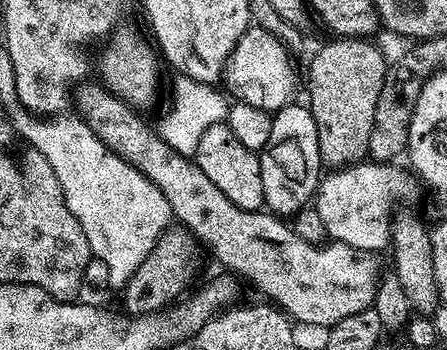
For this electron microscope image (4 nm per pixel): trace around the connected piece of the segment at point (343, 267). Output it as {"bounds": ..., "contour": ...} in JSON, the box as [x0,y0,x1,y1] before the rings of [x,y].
{"bounds":[75,84,382,327],"contour":[[[95,84],[75,86],[75,112],[109,151],[132,165],[166,195],[173,218],[190,230],[201,246],[224,264],[227,272],[250,281],[293,322],[301,321],[304,325],[331,327],[375,302],[376,286],[382,276],[379,252],[350,247],[341,241],[311,245],[306,239],[298,239],[291,224],[275,213],[243,209],[230,203],[206,179],[193,158],[174,151],[133,106],[113,97],[103,84]]]}

